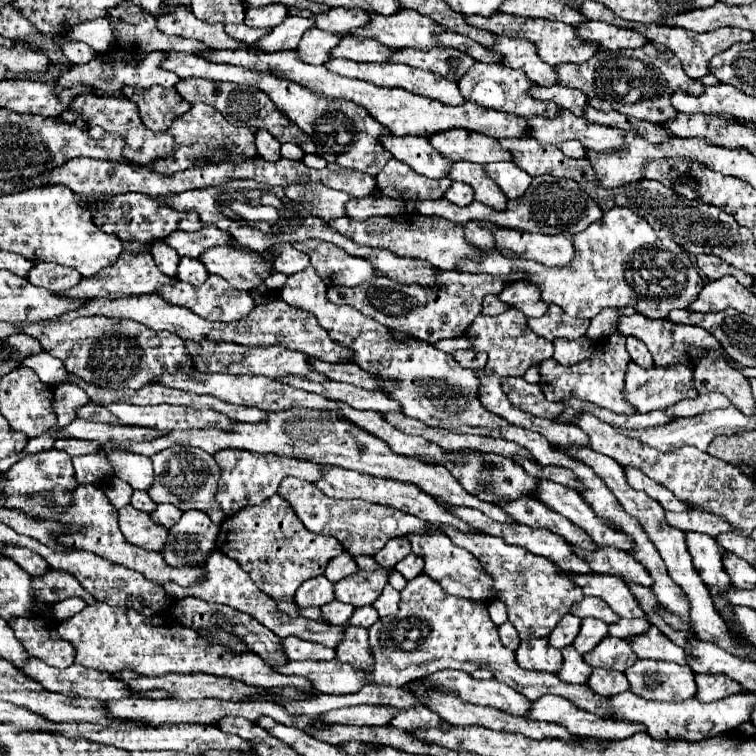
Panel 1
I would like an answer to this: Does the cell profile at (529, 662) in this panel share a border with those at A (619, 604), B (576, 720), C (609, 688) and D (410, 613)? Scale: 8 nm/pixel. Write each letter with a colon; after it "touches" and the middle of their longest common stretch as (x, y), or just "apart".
A: apart
B: apart
C: apart
D: touches (529, 669)

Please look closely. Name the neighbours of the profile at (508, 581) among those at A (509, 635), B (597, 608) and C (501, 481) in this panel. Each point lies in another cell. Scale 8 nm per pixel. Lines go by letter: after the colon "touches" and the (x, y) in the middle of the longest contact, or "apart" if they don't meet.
A: touches (515, 629)
B: touches (576, 603)
C: apart

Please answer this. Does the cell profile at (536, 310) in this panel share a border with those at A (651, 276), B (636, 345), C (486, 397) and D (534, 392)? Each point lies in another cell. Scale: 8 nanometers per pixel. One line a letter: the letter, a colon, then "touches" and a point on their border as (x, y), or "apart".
A: touches (537, 288)
B: apart
C: touches (519, 310)
D: apart

